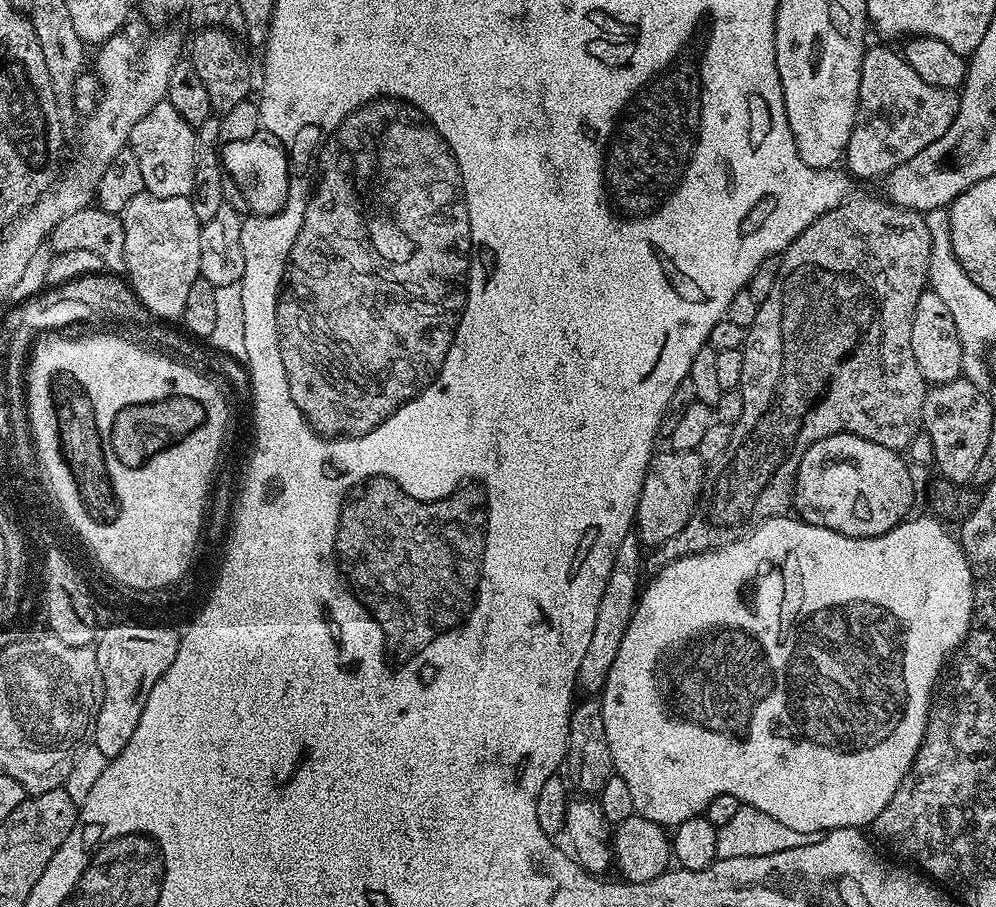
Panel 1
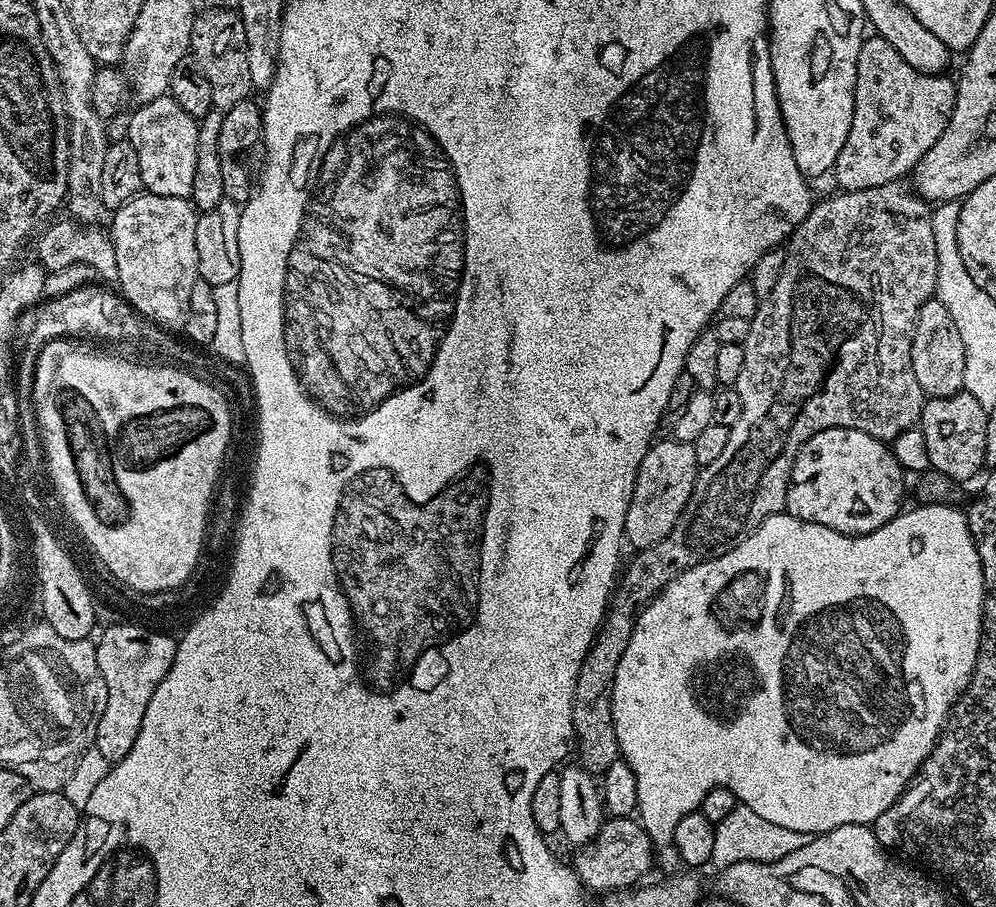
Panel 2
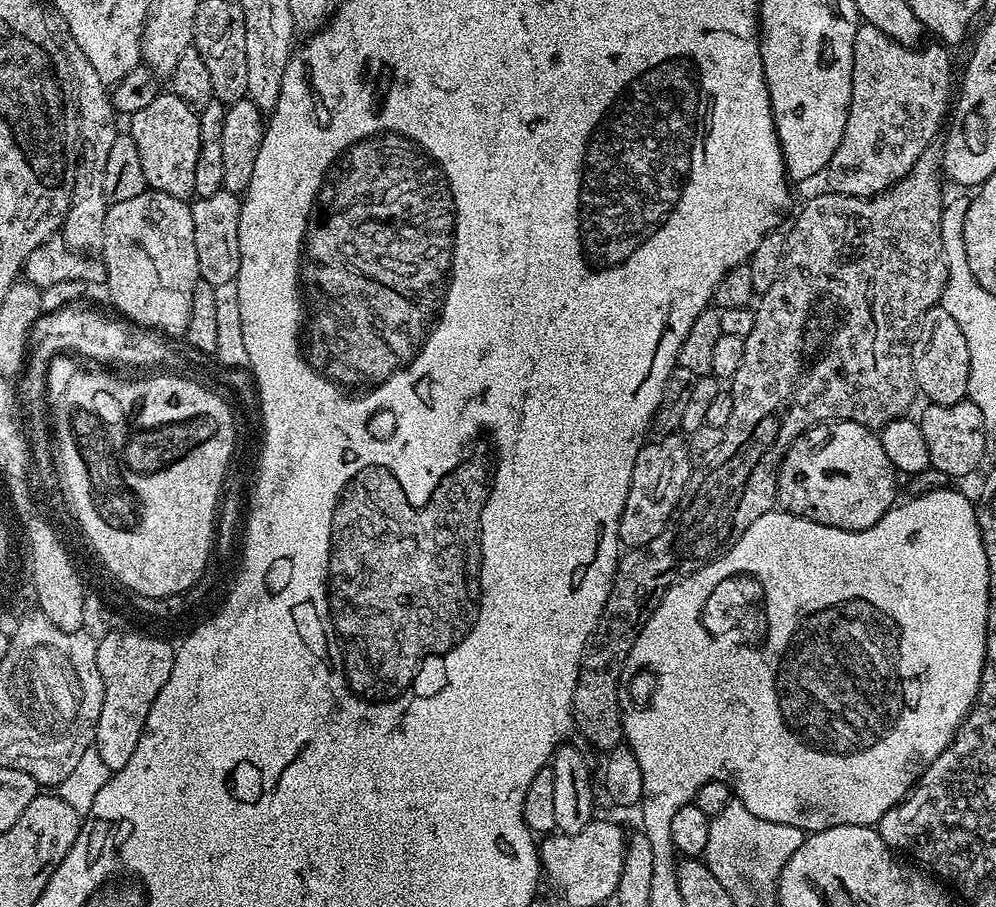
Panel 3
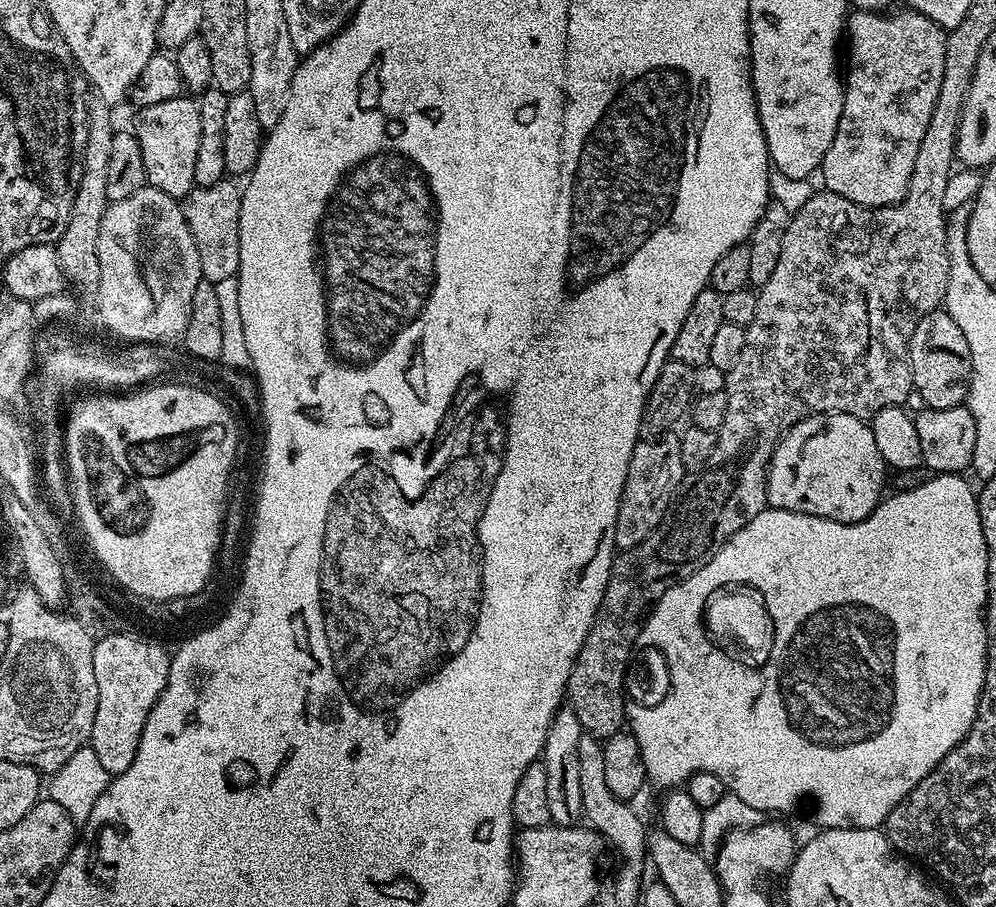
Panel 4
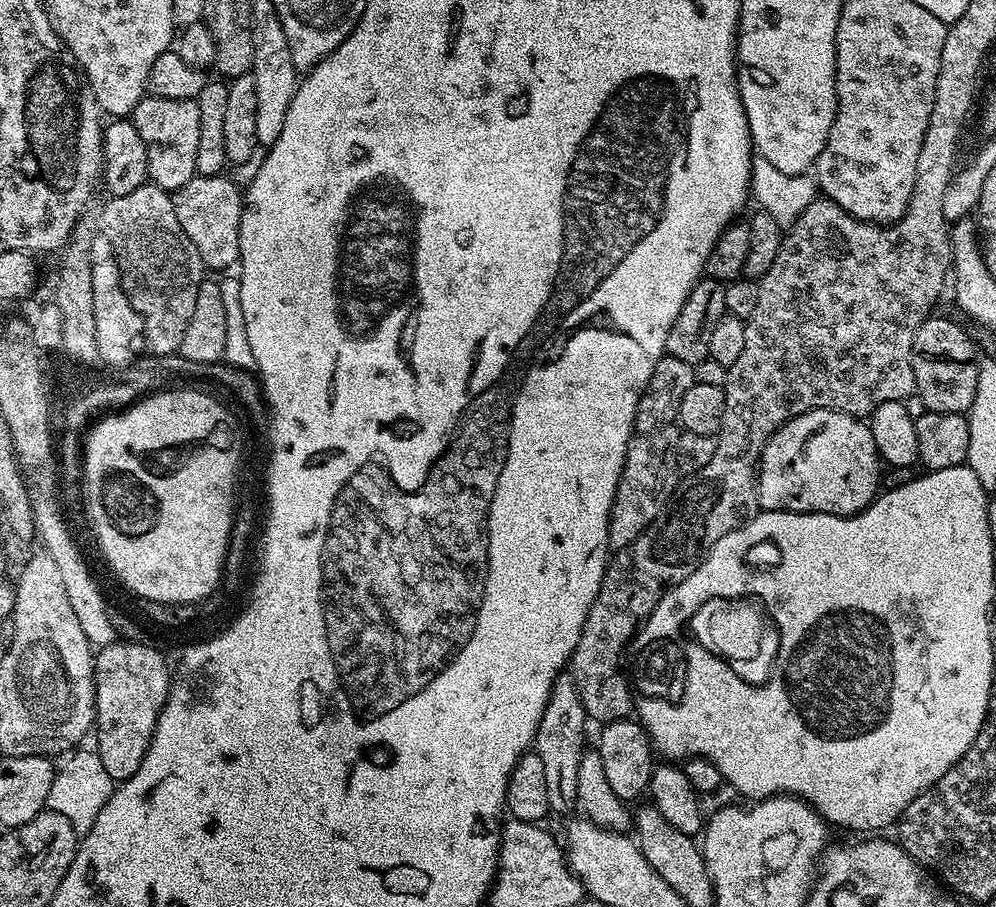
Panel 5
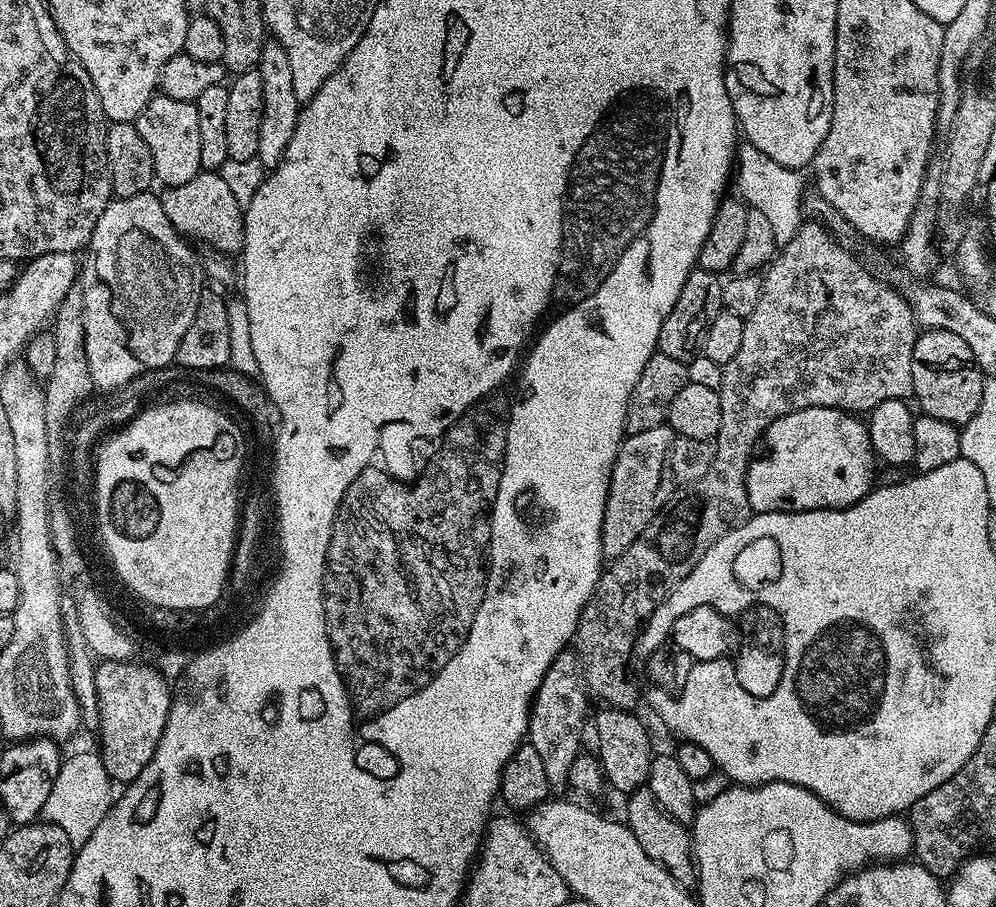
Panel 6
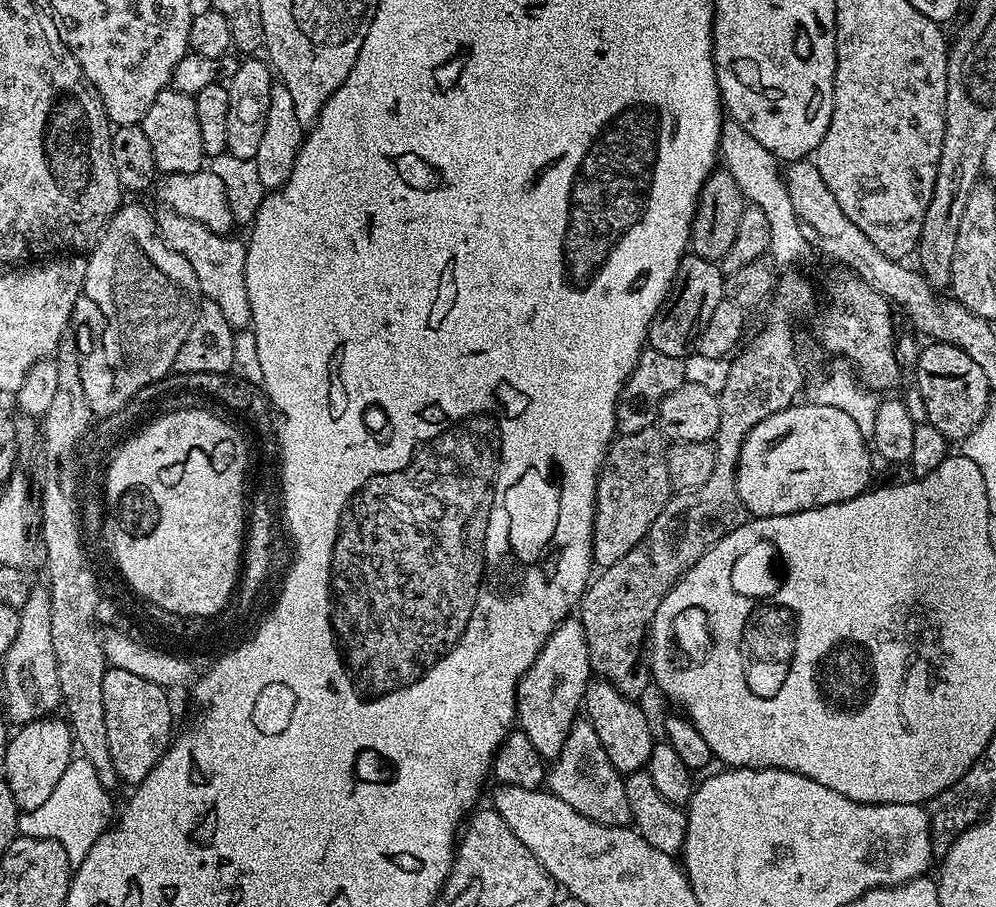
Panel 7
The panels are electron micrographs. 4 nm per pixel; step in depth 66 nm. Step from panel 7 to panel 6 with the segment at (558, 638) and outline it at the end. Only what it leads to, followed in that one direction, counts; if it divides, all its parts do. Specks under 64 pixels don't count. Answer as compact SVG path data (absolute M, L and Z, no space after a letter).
M572 650L560 652L546 670L542 682L532 700L532 713L528 715L527 743L538 750L542 766L548 775L549 789L569 787L568 775L576 757L581 753L580 735L584 732L584 719L588 716L590 697L580 674L580 662Z

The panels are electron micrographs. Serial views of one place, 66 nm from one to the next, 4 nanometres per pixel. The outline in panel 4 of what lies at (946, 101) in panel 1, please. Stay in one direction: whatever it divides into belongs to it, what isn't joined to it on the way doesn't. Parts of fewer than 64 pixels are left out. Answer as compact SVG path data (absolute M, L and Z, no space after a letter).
M903 10L888 16L884 12L853 11L846 20L846 52L848 48L848 73L843 73L844 101L842 102L842 118L838 118L838 130L834 134L834 142L830 142L830 150L826 150L826 158L820 164L818 176L824 179L823 187L842 198L850 198L858 206L867 208L889 208L898 204L908 193L908 183L914 170L914 158L918 158L918 150L922 146L922 138L926 138L926 128L930 126L930 116L934 114L934 106L938 106L938 92L942 90L942 70L946 70L946 42L948 32L939 28L934 21L926 18L921 12Z

